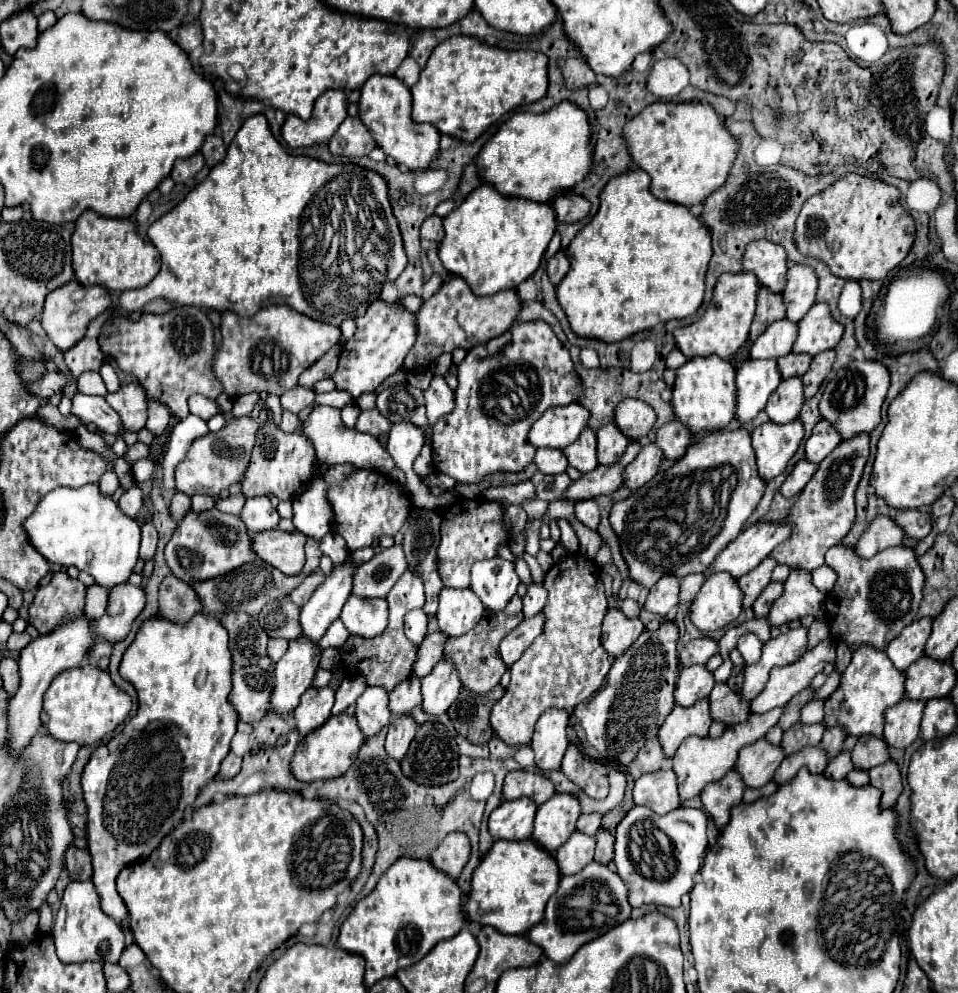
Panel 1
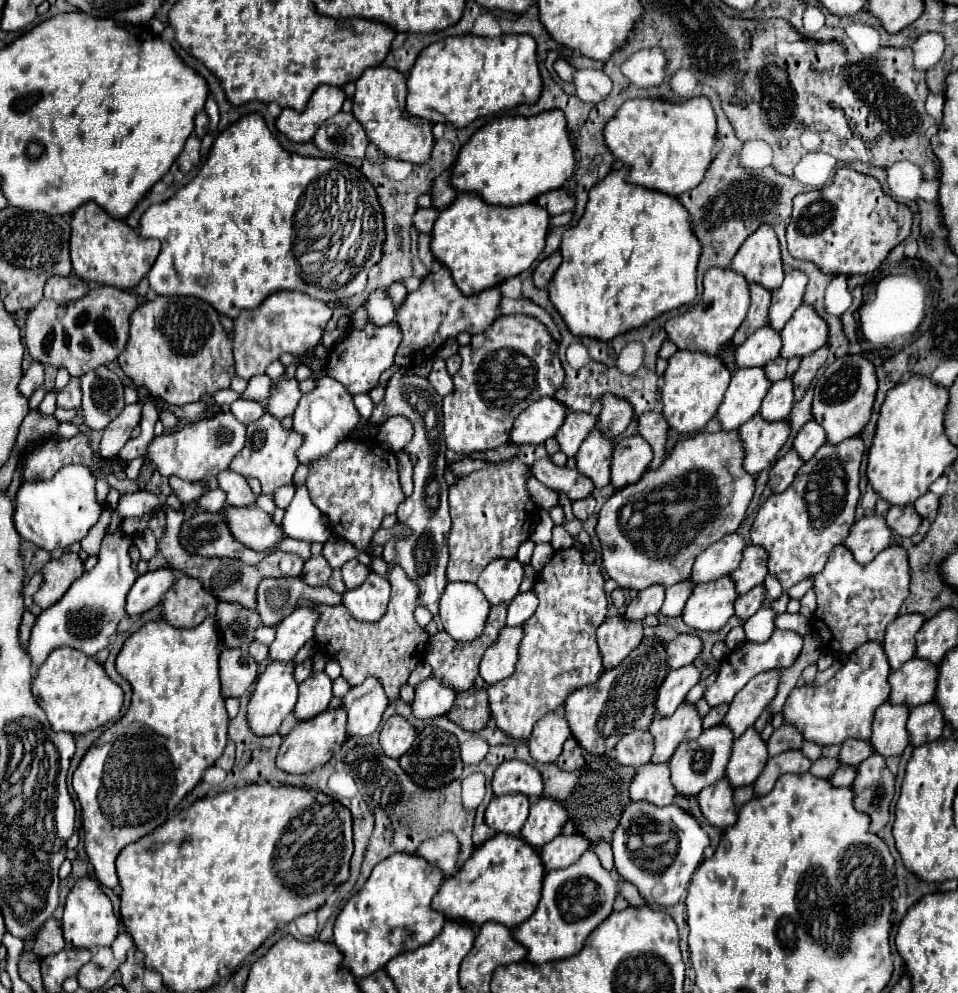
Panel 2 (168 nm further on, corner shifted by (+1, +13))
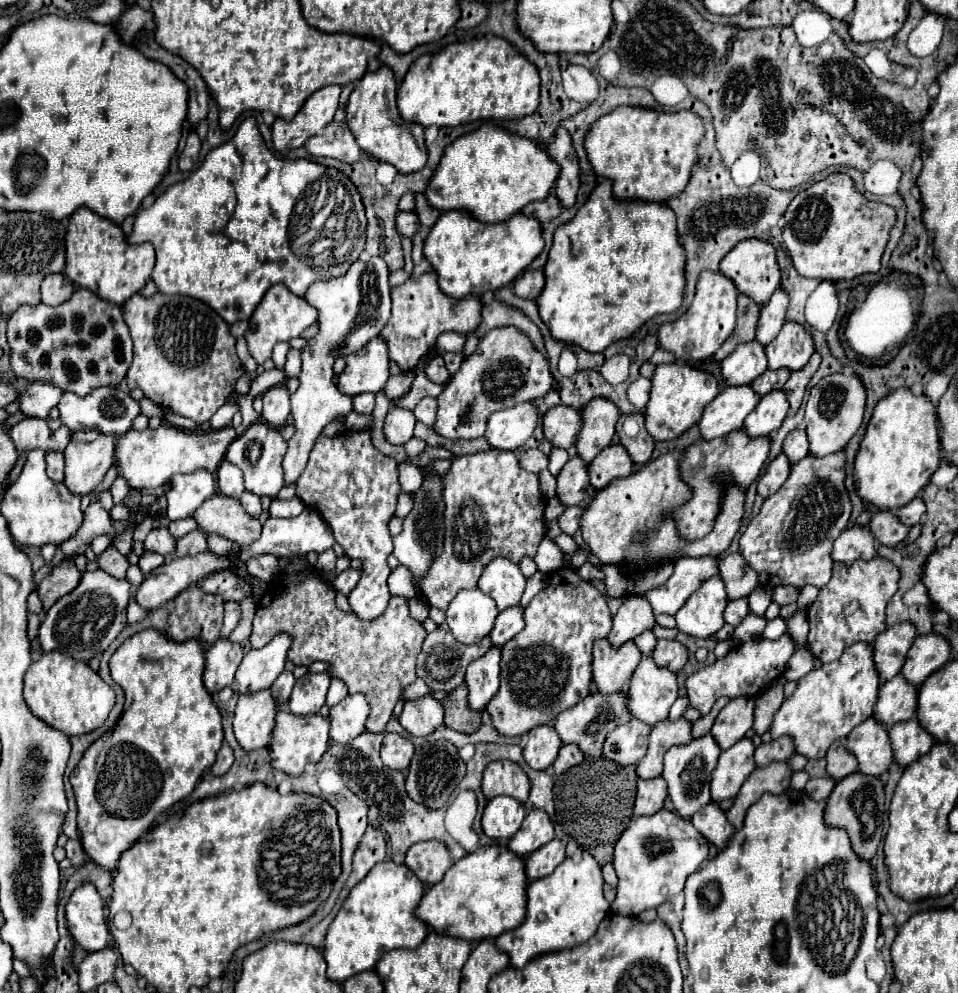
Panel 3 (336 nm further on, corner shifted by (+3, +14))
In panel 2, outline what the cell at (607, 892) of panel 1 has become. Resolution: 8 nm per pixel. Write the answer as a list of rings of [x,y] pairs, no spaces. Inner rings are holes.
[[[588,849],[566,869],[548,871],[542,883],[542,899],[530,919],[514,929],[514,939],[528,951],[526,961],[548,963],[576,955],[586,937],[612,913],[612,901],[618,885],[614,877],[600,865],[598,857]]]

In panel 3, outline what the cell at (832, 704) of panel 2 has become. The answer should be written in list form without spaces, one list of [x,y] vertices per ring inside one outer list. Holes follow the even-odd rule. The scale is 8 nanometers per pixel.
[[[866,642],[852,644],[840,660],[824,664],[798,680],[796,692],[786,698],[776,712],[770,734],[772,738],[792,734],[798,754],[806,758],[824,758],[834,740],[846,738],[860,722],[872,716],[878,688],[880,676],[872,658],[872,646]]]

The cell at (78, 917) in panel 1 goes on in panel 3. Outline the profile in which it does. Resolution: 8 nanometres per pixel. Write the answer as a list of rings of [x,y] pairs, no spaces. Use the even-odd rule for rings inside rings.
[[[94,884],[78,886],[66,904],[66,922],[72,938],[86,950],[102,950],[110,940],[104,902]]]

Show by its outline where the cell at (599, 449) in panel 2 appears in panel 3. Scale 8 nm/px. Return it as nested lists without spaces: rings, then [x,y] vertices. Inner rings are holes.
[[[574,456],[566,462],[564,470],[560,472],[558,480],[558,498],[566,504],[580,504],[586,498],[586,492],[590,488],[590,474],[588,474],[588,462],[580,460],[580,456]]]

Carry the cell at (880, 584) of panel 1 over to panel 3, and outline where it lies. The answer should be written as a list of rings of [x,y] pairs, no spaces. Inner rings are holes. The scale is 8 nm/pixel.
[[[876,556],[872,560],[856,560],[854,564],[834,564],[830,582],[820,588],[818,598],[808,610],[808,648],[810,652],[820,658],[824,664],[834,662],[842,656],[842,652],[856,644],[868,642],[872,644],[880,632],[886,630],[886,604],[892,600],[900,580],[900,570]]]

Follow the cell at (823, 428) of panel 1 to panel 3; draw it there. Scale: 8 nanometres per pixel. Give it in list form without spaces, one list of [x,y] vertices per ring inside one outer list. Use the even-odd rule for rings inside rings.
[[[794,430],[784,440],[784,454],[788,454],[788,460],[792,464],[800,462],[808,456],[808,436],[804,430]]]

